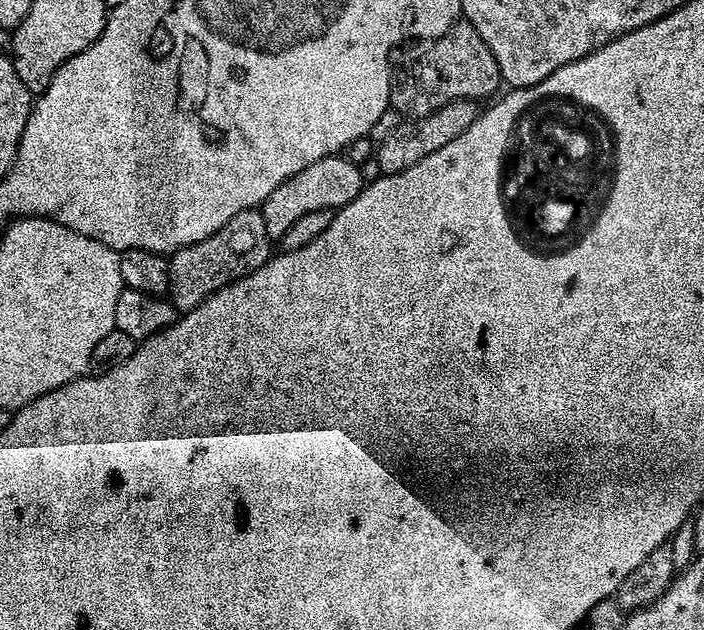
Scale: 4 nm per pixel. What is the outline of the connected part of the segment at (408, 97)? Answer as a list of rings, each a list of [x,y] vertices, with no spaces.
[[[472,24],[454,25],[446,34],[436,36],[428,46],[424,57],[416,64],[416,77],[405,88],[397,87],[392,93],[391,107],[405,121],[430,118],[430,114],[459,100],[491,101],[497,95],[495,92],[502,88],[498,62],[494,62],[490,46],[482,42],[482,34],[478,34]]]

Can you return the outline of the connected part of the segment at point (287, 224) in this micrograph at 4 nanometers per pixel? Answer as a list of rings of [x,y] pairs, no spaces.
[[[343,154],[322,158],[322,162],[314,162],[314,166],[306,166],[302,174],[282,182],[282,186],[278,186],[278,190],[274,190],[270,198],[266,198],[262,206],[266,234],[270,234],[272,241],[278,242],[286,238],[288,231],[294,227],[294,222],[306,218],[306,214],[319,212],[335,214],[359,198],[364,193],[365,187],[360,168],[346,162]]]

